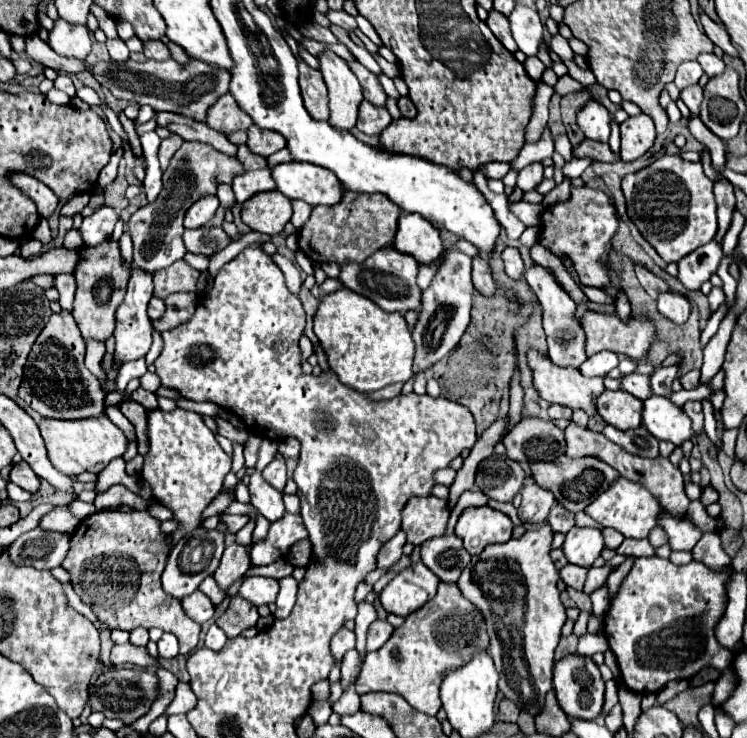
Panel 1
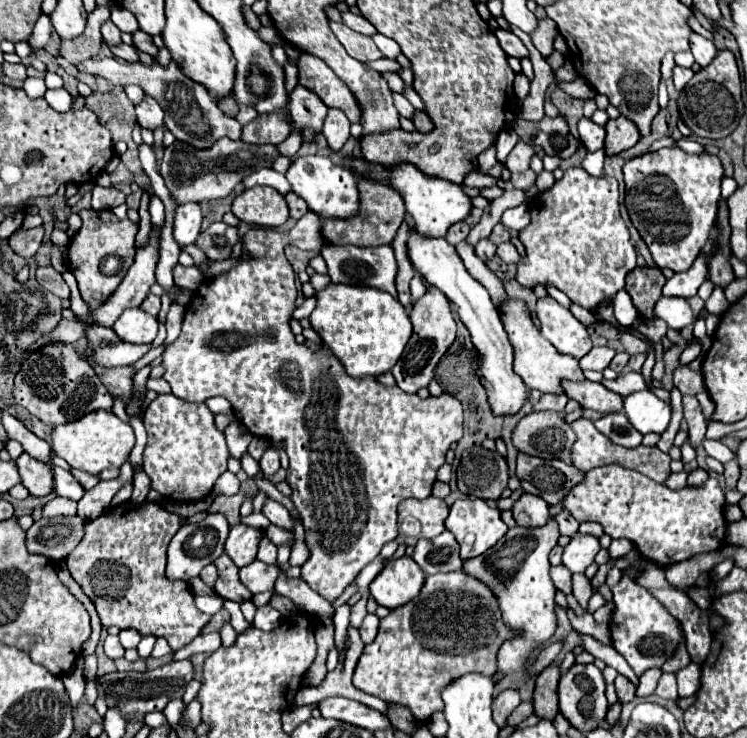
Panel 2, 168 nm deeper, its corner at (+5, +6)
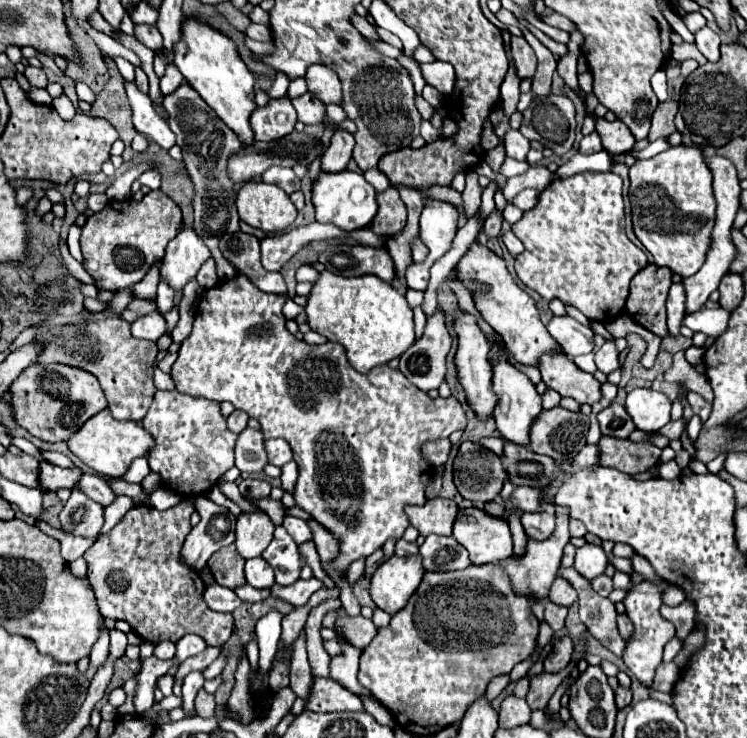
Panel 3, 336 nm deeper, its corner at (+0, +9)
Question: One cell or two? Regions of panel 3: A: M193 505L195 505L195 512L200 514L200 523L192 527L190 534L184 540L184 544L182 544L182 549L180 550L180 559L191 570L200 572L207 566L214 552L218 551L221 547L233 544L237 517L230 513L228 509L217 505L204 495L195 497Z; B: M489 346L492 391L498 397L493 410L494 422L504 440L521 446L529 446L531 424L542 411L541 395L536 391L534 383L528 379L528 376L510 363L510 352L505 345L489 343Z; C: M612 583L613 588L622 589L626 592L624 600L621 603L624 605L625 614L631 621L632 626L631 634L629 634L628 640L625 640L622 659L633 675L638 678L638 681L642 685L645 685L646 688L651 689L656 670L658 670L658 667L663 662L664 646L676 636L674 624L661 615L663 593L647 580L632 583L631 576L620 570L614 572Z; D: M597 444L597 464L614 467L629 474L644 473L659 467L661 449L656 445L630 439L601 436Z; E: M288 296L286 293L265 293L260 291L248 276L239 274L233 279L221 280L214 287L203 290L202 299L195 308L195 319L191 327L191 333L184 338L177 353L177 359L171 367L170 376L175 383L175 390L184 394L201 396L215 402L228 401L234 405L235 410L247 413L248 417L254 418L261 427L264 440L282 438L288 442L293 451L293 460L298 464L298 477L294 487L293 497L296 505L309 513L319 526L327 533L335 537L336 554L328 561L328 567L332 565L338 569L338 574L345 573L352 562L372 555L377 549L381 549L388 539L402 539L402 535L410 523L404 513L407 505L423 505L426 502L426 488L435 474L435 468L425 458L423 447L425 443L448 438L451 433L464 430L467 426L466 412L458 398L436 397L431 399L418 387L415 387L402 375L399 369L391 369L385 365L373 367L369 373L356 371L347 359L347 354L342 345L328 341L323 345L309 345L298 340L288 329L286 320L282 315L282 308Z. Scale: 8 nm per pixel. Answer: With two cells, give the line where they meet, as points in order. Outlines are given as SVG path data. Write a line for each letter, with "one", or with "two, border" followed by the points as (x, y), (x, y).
A: one
B: one
C: one
D: one
E: one

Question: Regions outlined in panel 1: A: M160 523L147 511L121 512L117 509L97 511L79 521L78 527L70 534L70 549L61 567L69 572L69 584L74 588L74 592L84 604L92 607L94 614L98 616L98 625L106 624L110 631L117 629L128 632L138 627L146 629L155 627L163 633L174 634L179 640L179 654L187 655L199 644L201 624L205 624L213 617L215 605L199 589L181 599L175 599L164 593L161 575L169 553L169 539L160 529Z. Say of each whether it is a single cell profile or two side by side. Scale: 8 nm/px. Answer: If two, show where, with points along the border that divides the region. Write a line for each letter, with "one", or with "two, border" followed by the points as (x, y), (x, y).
A: two, border (180, 599), (183, 611), (200, 625)

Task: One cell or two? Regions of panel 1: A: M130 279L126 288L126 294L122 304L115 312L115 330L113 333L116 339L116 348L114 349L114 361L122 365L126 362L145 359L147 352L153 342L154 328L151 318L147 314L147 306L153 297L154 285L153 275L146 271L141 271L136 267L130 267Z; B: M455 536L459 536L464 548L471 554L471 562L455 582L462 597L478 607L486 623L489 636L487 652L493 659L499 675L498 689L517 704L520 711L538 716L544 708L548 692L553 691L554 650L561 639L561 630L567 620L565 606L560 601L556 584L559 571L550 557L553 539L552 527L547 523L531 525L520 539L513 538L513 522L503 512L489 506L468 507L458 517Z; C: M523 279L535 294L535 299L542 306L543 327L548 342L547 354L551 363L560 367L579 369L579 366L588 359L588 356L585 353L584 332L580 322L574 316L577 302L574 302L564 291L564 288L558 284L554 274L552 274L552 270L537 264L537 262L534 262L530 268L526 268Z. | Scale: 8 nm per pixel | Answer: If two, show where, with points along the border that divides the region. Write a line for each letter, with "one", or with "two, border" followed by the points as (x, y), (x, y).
A: one
B: two, border (512, 538), (502, 543), (488, 544), (480, 553), (474, 554), (471, 557)
C: one

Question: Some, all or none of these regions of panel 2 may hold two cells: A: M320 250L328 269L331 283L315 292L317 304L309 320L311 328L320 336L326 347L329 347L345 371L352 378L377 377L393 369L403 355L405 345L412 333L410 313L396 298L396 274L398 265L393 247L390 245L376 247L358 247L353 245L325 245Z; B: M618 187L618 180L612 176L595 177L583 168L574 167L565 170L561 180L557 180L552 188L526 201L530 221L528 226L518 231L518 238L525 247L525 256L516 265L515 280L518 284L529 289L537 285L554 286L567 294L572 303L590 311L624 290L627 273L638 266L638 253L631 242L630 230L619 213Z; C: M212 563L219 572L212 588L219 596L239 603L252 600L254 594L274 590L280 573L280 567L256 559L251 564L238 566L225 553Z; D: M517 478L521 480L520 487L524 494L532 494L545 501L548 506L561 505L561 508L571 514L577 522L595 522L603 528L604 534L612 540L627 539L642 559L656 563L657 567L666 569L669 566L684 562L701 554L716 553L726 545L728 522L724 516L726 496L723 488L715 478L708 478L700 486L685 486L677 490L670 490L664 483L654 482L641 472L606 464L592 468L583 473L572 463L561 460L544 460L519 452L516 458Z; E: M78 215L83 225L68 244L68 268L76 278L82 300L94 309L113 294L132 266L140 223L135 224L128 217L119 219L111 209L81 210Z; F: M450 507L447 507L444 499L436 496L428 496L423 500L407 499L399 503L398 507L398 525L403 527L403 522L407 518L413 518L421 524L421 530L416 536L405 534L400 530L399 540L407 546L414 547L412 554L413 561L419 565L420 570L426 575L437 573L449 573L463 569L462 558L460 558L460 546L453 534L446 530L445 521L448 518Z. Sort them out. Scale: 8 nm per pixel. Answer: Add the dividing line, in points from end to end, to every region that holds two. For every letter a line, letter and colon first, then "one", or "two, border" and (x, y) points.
A: two, border (331, 283), (368, 285), (390, 293), (395, 297)
B: one
C: two, border (240, 566), (238, 577), (253, 594)
D: two, border (584, 473), (583, 477), (560, 500), (560, 503)
E: one
F: two, border (445, 528), (442, 532), (432, 537), (420, 538), (414, 547)

